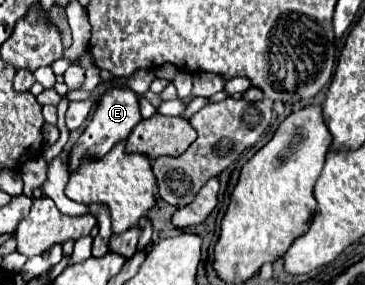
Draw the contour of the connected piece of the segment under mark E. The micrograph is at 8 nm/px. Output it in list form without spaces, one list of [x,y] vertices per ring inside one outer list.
[[[109,88],[101,96],[101,100],[97,102],[97,110],[95,110],[91,122],[87,124],[85,132],[75,142],[75,146],[69,154],[69,170],[75,170],[81,162],[81,158],[87,156],[87,154],[93,154],[97,158],[105,156],[117,142],[125,140],[141,120],[143,118],[141,118],[141,112],[139,112],[139,96],[135,92],[131,92],[129,88]]]

